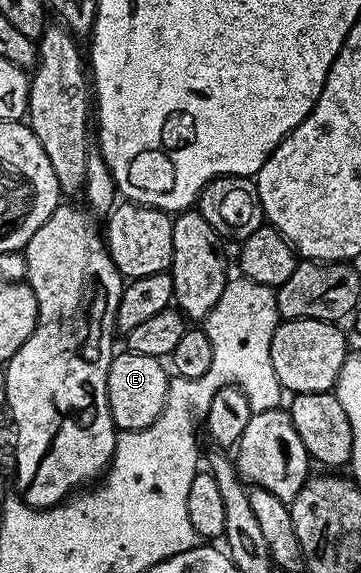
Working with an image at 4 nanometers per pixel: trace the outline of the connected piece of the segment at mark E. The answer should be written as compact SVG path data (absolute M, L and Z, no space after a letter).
M119 350L108 369L108 405L115 427L119 431L148 429L148 425L152 425L164 409L170 380L167 364L163 360L144 357L144 353Z

